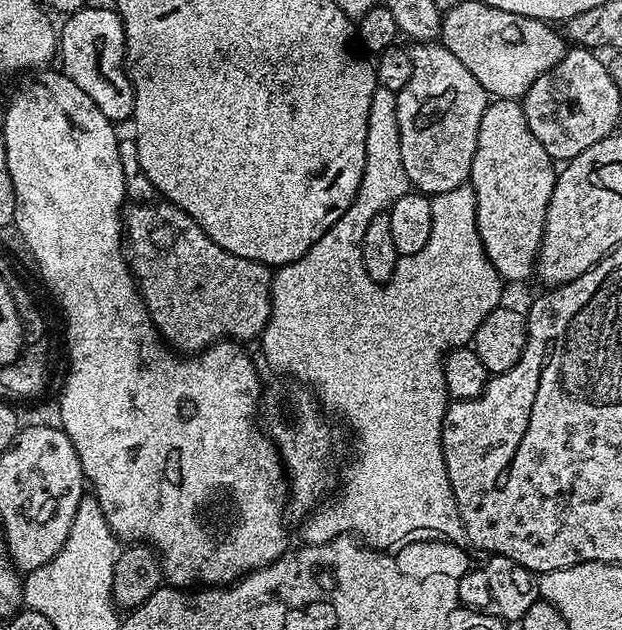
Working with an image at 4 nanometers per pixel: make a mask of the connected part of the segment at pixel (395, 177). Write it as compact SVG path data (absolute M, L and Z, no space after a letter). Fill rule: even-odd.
M378 86L372 93L372 105L368 109L368 141L364 145L364 177L360 177L360 189L356 193L352 205L348 205L344 217L340 217L340 221L336 221L336 225L332 225L332 229L328 229L328 233L324 233L324 237L320 237L320 241L316 241L316 245L312 245L312 249L308 249L308 253L304 253L304 257L286 263L273 272L270 280L270 320L261 333L260 344L262 343L262 351L266 354L268 366L283 371L286 374L283 376L309 388L327 412L335 411L336 414L343 415L347 425L354 430L354 435L358 438L358 444L354 447L358 459L352 460L350 468L347 471L345 468L344 474L341 476L342 496L339 497L338 504L335 507L323 506L321 509L315 510L305 520L307 523L302 535L306 538L303 540L307 544L327 543L338 535L353 532L367 547L394 549L419 533L429 533L431 536L445 539L447 543L454 543L458 547L465 548L467 542L464 525L458 512L456 497L452 493L452 485L448 481L448 469L444 465L444 453L442 452L442 426L448 406L443 361L447 352L452 348L467 346L473 340L476 329L483 323L484 318L488 317L488 313L492 313L500 306L503 300L501 297L504 281L496 273L496 269L484 253L476 225L476 197L474 190L469 185L448 189L448 193L440 193L430 199L431 232L428 233L428 243L424 245L424 249L420 249L420 253L401 256L390 280L380 286L372 281L372 277L368 277L362 260L364 229L368 229L368 221L372 221L372 217L383 214L401 195L405 195L411 190L408 173L404 173L404 160L400 158L400 125L396 121L397 100L395 92L383 87Z

